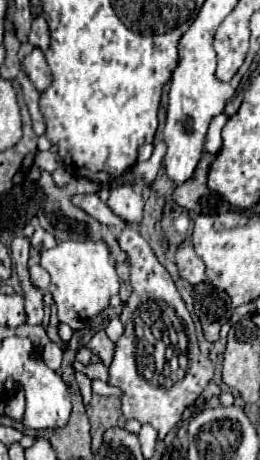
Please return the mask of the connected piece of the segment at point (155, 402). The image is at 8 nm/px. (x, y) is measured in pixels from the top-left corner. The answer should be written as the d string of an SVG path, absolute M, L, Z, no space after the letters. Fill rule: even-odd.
M125 227L119 235L119 245L129 257L133 293L121 313L125 331L115 343L109 383L123 391L123 415L153 425L159 431L159 439L163 439L213 379L213 363L199 351L193 319L171 275L157 261L139 229Z

